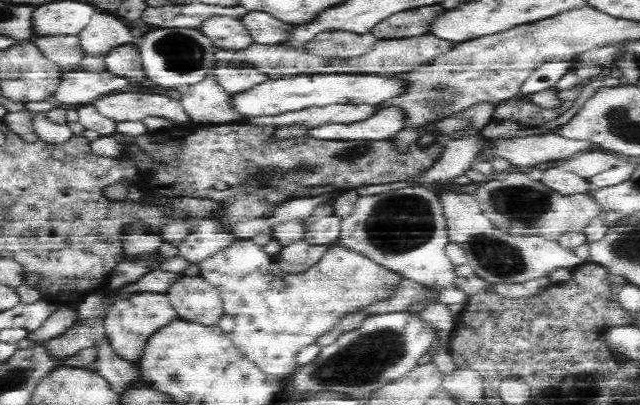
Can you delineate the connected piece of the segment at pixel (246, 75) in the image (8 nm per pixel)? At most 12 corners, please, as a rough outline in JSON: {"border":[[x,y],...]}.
{"border":[[218,63],[212,75],[233,95],[267,76],[249,65]]}

